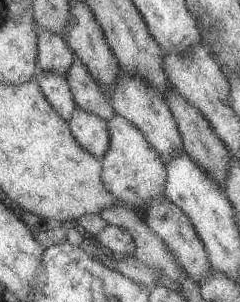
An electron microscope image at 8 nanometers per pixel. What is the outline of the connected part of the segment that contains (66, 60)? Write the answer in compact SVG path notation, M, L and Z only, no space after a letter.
M39 26L36 28L36 46L38 51L36 66L41 71L65 74L75 58L63 37Z

